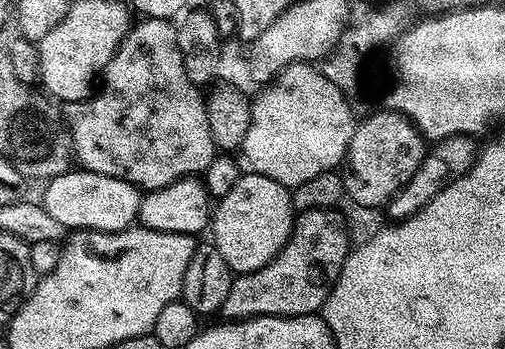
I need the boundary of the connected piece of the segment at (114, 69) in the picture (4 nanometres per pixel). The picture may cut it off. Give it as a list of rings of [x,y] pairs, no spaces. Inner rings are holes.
[[[145,17],[140,21],[142,23],[134,22],[132,26],[130,26],[128,35],[126,35],[125,40],[122,41],[120,47],[117,49],[117,54],[114,55],[112,61],[105,66],[103,72],[105,88],[103,88],[102,91],[100,88],[96,94],[80,103],[64,104],[63,115],[67,120],[68,135],[72,143],[72,154],[75,156],[77,163],[78,161],[81,162],[78,164],[80,164],[84,170],[103,173],[107,177],[119,177],[123,181],[133,183],[136,187],[140,187],[142,192],[148,193],[163,189],[167,185],[171,185],[180,179],[200,176],[211,165],[215,154],[215,144],[211,137],[211,125],[207,125],[207,109],[205,108],[206,96],[203,94],[202,88],[198,86],[198,84],[193,83],[191,77],[187,77],[187,69],[183,69],[183,53],[179,49],[176,26],[167,19]]]

